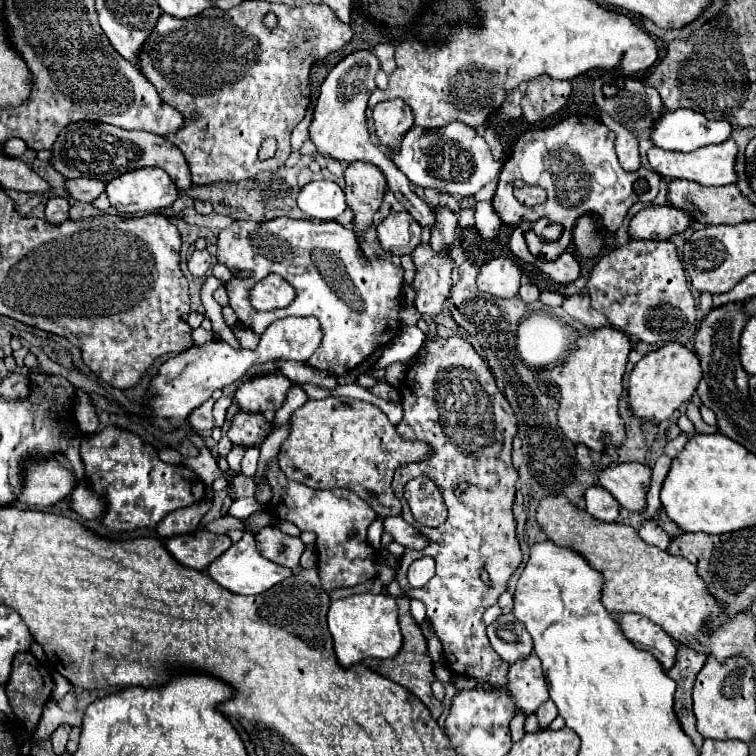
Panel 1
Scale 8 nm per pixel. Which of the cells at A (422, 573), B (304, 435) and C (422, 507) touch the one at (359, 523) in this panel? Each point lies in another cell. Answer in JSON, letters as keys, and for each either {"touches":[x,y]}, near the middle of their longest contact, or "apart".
{"A":"apart","B":{"touches":[326,489]},"C":"apart"}

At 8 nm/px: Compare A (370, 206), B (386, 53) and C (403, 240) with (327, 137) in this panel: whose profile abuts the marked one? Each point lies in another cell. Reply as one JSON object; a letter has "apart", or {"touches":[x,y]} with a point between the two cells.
{"A":{"touches":[374,165]},"B":{"touches":[376,57]},"C":{"touches":[414,218]}}

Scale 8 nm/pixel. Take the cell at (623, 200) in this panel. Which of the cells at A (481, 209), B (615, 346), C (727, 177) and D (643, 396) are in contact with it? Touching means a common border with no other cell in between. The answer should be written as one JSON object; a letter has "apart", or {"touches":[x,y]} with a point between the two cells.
{"A":{"touches":[496,211]},"B":"apart","C":{"touches":[656,172]},"D":"apart"}

